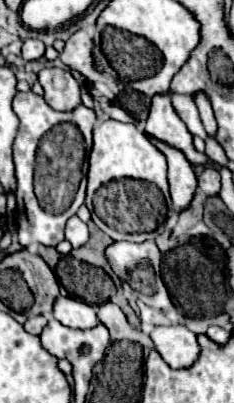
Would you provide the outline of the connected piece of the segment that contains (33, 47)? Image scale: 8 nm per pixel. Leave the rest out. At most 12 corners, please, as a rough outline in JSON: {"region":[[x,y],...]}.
{"region":[[25,39],[23,59],[37,61],[45,53],[43,41]]}

